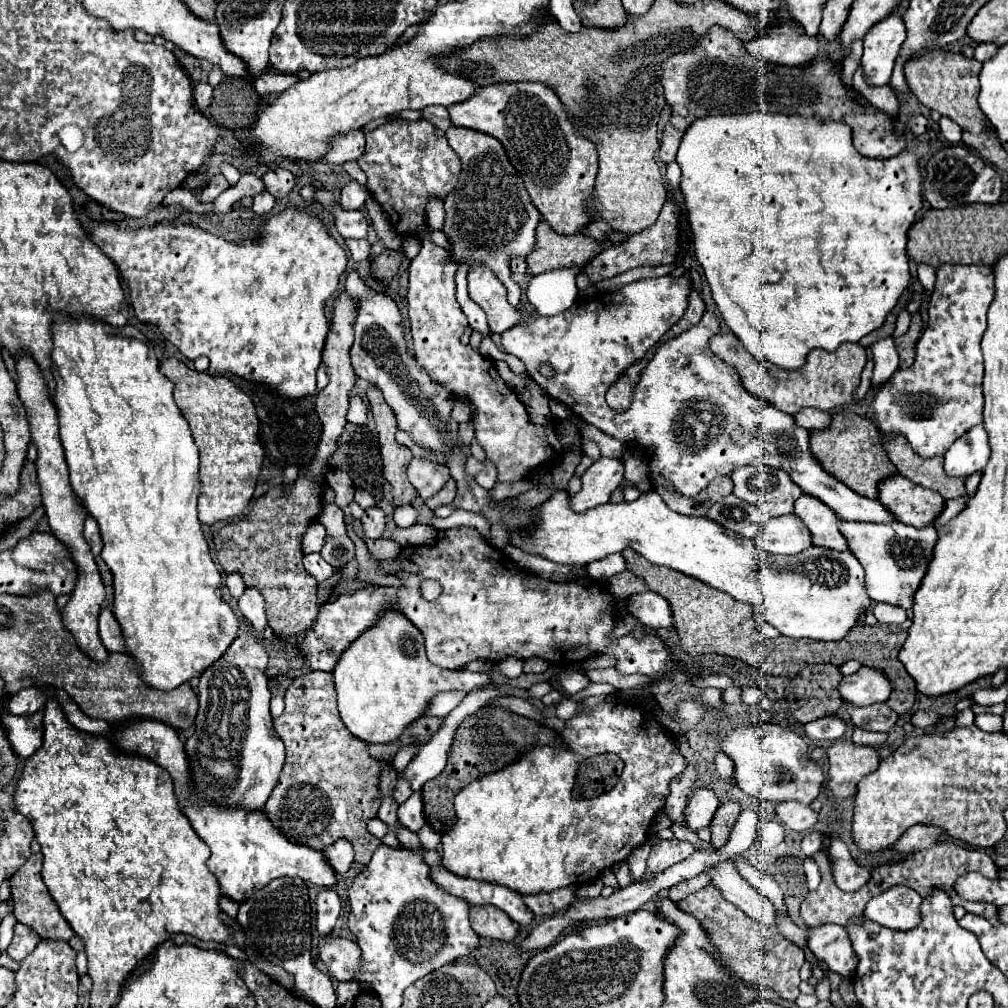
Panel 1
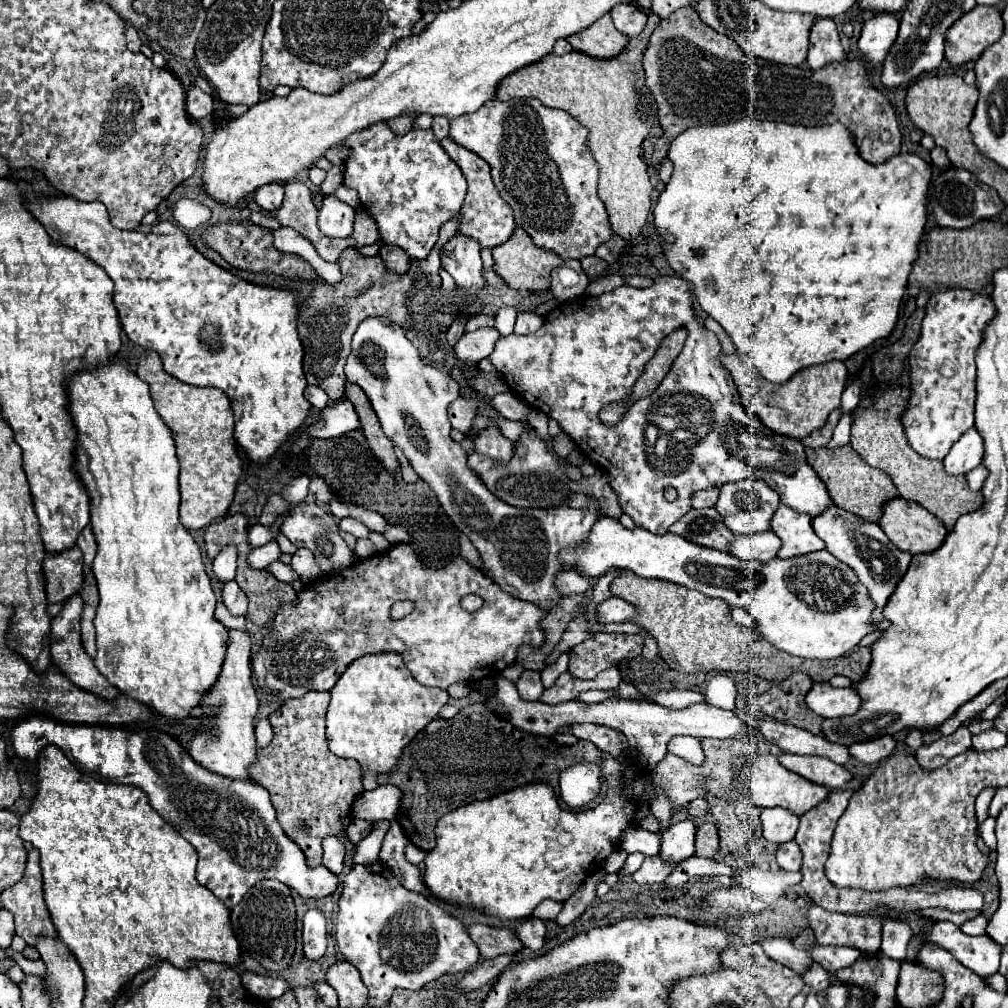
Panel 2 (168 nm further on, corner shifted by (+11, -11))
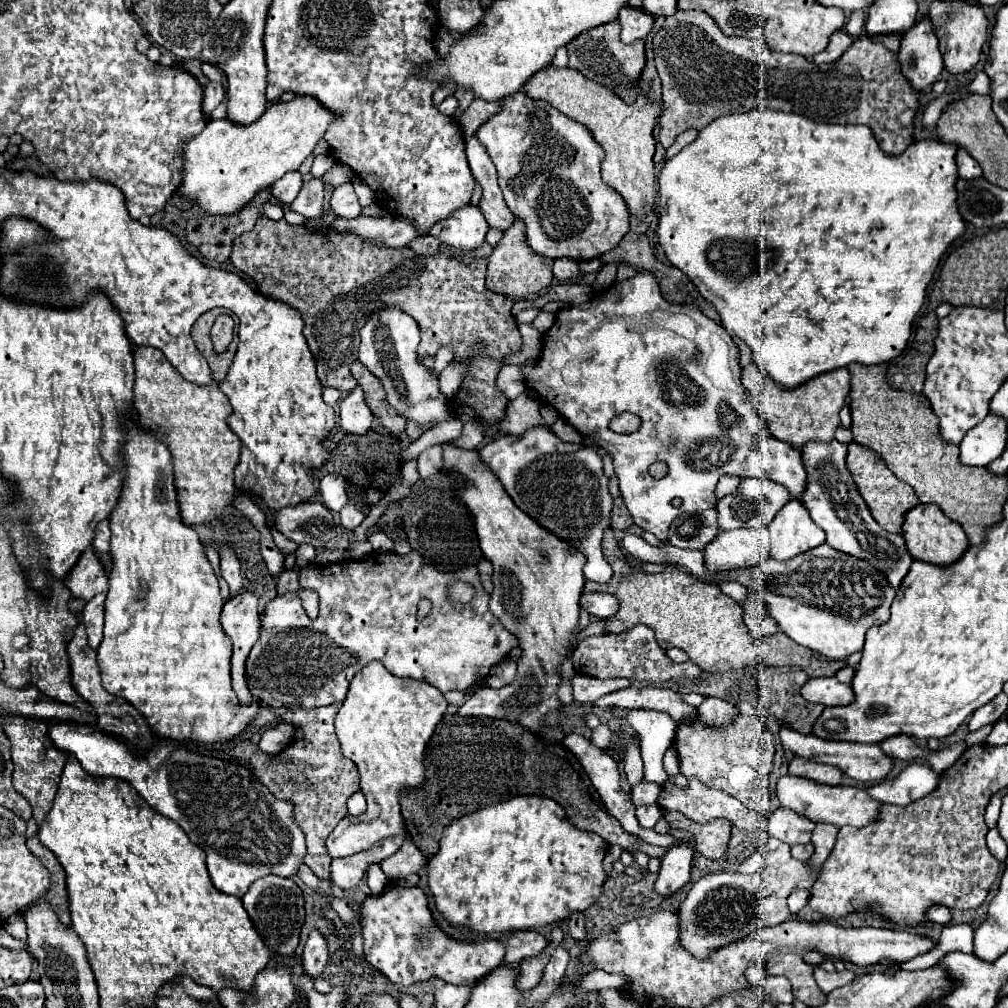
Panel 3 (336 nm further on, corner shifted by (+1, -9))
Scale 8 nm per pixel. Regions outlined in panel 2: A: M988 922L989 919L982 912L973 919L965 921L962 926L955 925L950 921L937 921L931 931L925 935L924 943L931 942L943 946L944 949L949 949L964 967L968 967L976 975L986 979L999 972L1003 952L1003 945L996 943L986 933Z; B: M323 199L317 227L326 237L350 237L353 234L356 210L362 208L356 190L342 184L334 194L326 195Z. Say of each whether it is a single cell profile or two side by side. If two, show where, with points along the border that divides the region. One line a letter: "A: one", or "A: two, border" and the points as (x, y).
A: two, border (960, 926), (967, 934), (987, 934)
B: two, border (332, 194), (344, 202), (355, 210)

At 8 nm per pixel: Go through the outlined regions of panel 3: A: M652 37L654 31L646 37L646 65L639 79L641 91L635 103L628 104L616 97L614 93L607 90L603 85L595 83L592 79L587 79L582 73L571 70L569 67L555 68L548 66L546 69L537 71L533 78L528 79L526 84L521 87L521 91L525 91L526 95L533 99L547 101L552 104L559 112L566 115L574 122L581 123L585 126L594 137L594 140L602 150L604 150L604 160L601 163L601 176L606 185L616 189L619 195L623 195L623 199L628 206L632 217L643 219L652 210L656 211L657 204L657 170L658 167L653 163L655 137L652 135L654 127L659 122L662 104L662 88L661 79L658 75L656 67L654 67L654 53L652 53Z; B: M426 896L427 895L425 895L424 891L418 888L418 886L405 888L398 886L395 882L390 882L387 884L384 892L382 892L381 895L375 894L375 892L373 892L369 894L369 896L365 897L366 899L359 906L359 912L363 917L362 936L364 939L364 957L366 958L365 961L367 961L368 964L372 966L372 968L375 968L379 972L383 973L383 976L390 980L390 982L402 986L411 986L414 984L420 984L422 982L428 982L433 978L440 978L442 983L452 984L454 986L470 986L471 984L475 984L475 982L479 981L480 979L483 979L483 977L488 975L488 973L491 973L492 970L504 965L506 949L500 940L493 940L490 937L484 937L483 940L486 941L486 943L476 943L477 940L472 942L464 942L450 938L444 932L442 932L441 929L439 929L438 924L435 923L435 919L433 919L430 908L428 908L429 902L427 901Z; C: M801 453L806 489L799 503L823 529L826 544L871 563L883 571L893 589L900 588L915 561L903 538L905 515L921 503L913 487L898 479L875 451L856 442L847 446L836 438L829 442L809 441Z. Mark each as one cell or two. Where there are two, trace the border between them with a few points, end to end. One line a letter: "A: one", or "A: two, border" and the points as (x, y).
A: one
B: one
C: two, border (848, 446), (845, 459), (847, 469), (873, 518), (883, 528), (902, 536)

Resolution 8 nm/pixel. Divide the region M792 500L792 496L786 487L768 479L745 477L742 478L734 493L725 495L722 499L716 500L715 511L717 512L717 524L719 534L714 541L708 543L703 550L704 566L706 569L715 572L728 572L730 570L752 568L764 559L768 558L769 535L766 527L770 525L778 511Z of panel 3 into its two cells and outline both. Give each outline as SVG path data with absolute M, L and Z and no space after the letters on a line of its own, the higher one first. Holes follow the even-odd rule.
M742 478L734 493L716 500L717 524L719 531L729 531L740 528L765 529L770 525L778 511L792 500L786 487L768 479Z
M765 529L719 531L703 550L704 566L715 572L752 568L768 558L769 535Z

